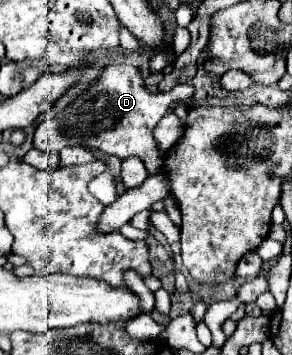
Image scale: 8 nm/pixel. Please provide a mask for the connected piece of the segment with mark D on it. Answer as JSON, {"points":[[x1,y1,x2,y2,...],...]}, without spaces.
{"points":[[106,64,100,76,88,84,88,88,76,96,76,100,56,114,38,124,34,132,34,148,42,152,60,152,68,146,84,146,100,150,118,160,138,156,144,160,144,166,150,174,160,172,162,152,156,148,152,130,158,120,168,112,172,102,192,97,193,88,189,84,178,84,166,94,152,94,144,86,144,78,130,64]]}

